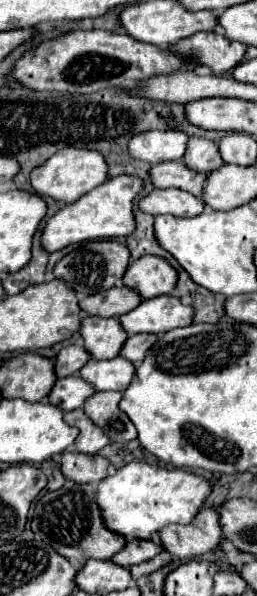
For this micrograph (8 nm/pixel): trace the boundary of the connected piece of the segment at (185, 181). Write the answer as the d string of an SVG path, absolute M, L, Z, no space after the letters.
M168 161L168 163L154 165L150 169L150 179L152 179L154 187L158 187L158 189L176 187L176 189L184 189L184 191L200 197L206 175L188 169L182 161Z

